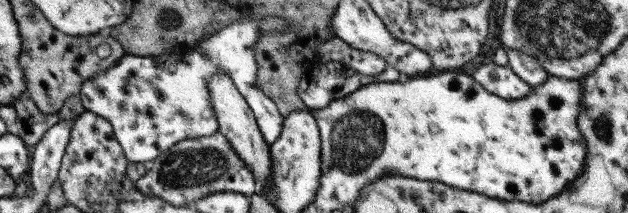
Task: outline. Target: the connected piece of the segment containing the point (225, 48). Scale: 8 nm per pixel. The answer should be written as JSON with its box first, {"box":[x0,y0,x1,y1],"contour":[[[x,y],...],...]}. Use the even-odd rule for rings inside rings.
{"box":[78,16,287,165],"contour":[[[245,16],[199,41],[184,54],[139,57],[125,52],[114,67],[87,79],[78,96],[85,112],[99,115],[111,125],[114,138],[127,161],[148,165],[161,151],[177,142],[216,132],[218,124],[207,96],[207,87],[208,80],[220,72],[232,80],[235,90],[243,96],[263,139],[269,145],[279,137],[284,118],[274,102],[254,83],[256,71],[252,48],[263,34],[281,33],[287,26],[287,21],[281,17],[253,19]]]}

